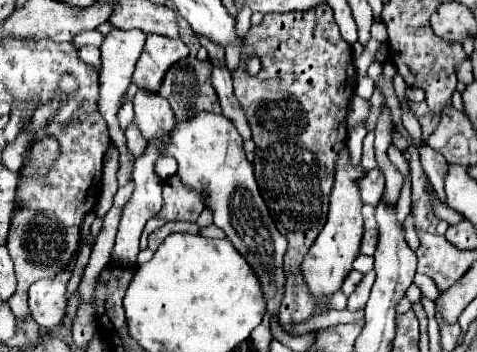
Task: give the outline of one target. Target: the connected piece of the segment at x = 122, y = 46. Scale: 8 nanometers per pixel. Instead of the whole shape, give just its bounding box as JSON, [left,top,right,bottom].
[98,30,146,164]

